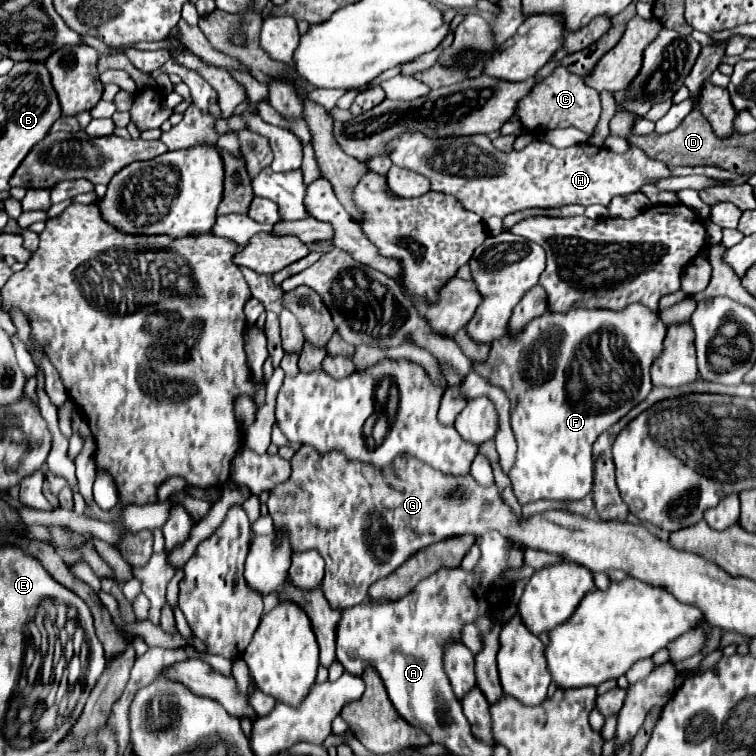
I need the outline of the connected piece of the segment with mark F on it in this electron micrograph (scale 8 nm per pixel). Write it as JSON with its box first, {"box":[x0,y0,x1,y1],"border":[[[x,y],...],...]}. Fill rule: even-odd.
{"box":[474,303,666,503],"border":[[[632,303],[622,311],[610,311],[610,309],[572,309],[568,313],[544,313],[544,317],[534,319],[524,333],[520,333],[518,337],[510,337],[504,335],[502,339],[492,343],[490,349],[490,357],[486,363],[474,363],[474,371],[480,373],[488,383],[504,389],[504,393],[510,399],[512,405],[512,429],[518,441],[518,453],[516,453],[516,461],[514,467],[510,469],[510,479],[512,479],[512,487],[514,487],[514,495],[518,497],[520,503],[530,503],[530,501],[538,501],[538,499],[556,499],[556,501],[568,501],[568,499],[582,499],[590,489],[592,489],[592,443],[596,441],[596,437],[600,433],[604,433],[608,427],[612,427],[618,419],[622,419],[630,409],[634,409],[640,401],[644,401],[644,397],[648,397],[650,389],[652,389],[652,381],[650,381],[650,367],[656,361],[656,357],[664,351],[664,337],[666,337],[666,325],[660,321],[656,311],[650,311],[648,307],[640,305],[640,303]],[[608,335],[608,361],[600,355],[598,343],[600,337]],[[582,349],[592,349],[592,381],[584,375],[582,367],[584,367],[584,357],[582,357]]]}

